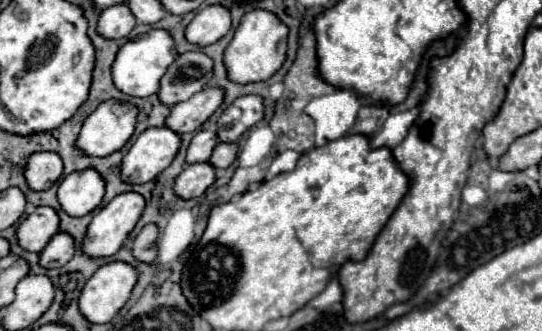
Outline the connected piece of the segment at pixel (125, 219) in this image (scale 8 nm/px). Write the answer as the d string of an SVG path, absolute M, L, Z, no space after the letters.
M137 191L117 195L91 221L85 237L85 253L91 257L115 255L143 215L145 199Z

